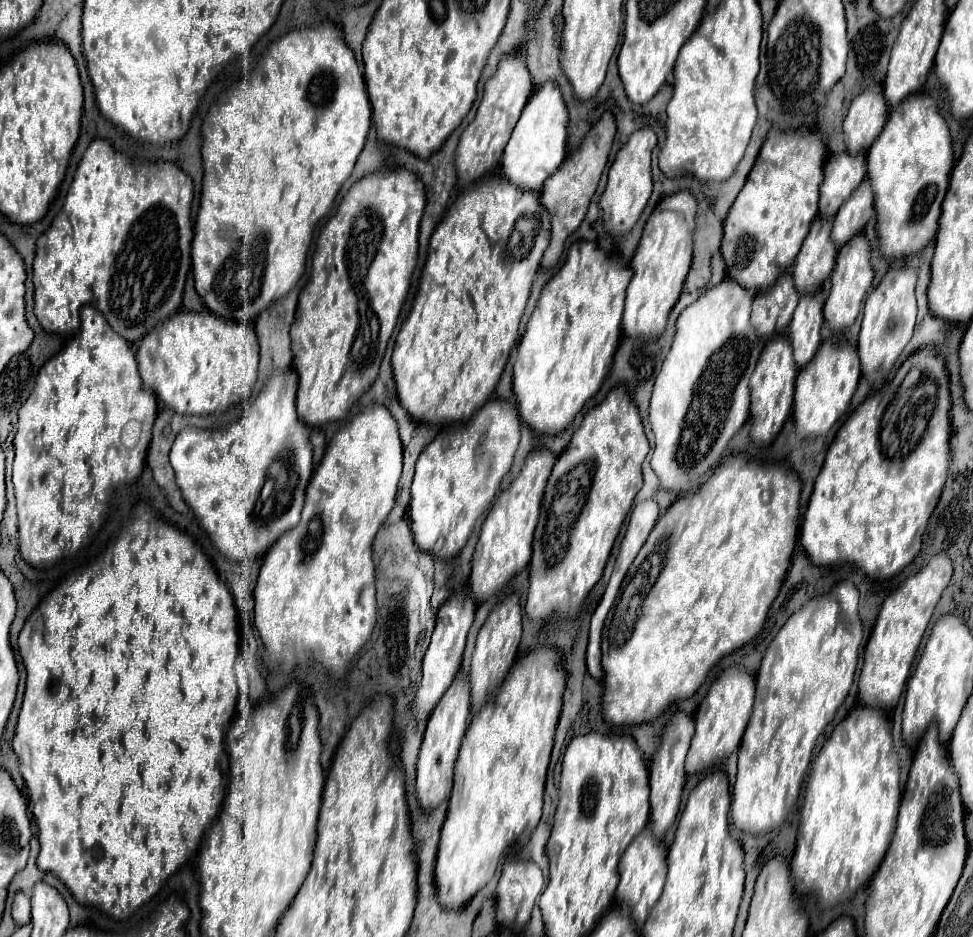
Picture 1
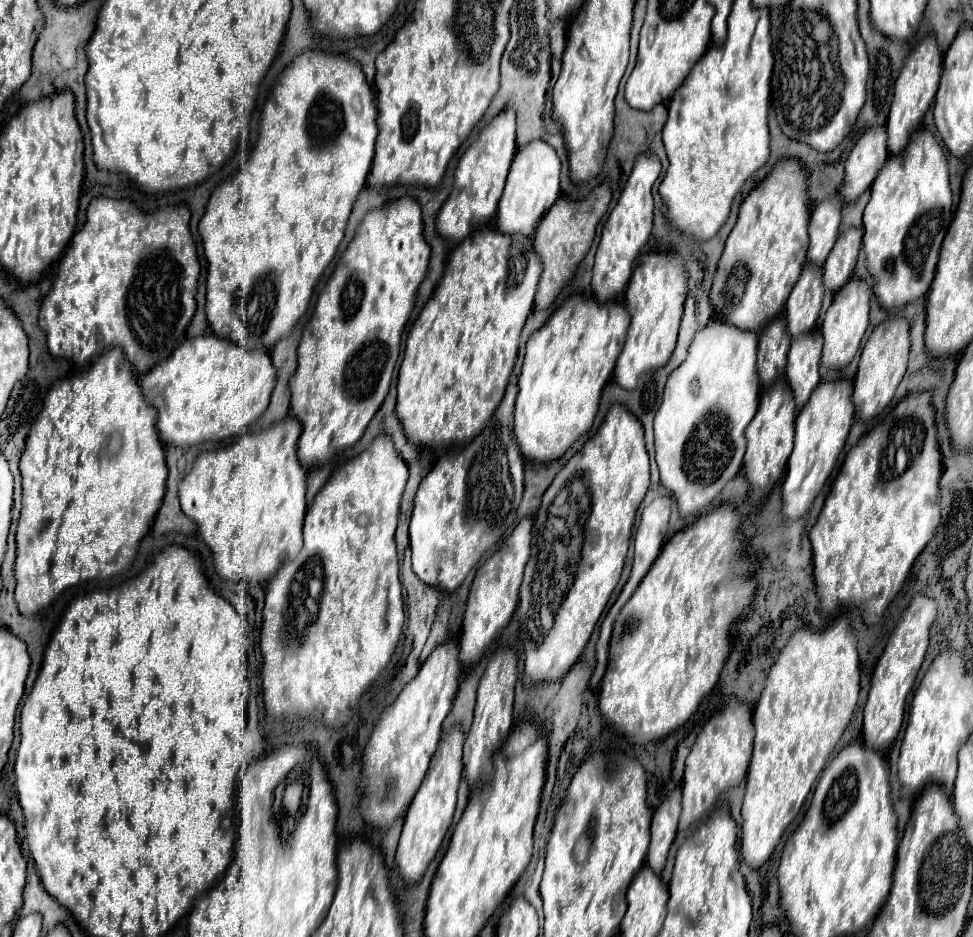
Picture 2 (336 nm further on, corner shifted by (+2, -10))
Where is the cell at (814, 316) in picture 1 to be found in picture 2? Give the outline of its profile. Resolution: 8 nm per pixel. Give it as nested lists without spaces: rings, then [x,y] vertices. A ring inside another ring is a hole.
[[[818,331],[800,335],[798,339],[792,341],[788,353],[786,377],[792,387],[798,411],[808,403],[812,391],[820,383],[820,373],[818,373],[820,355],[822,355],[822,335]]]

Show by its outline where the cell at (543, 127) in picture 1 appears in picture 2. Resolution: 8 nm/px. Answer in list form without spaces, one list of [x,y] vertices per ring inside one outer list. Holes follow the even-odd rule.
[[[532,141],[526,147],[518,149],[512,161],[506,189],[498,203],[496,225],[502,233],[508,233],[508,235],[520,233],[530,237],[534,235],[544,213],[552,207],[552,203],[558,197],[560,197],[560,159],[546,141]]]

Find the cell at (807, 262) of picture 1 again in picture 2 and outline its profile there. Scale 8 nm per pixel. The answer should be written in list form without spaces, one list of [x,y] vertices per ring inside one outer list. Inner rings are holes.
[[[804,265],[798,283],[794,285],[786,303],[786,329],[792,339],[810,333],[820,315],[824,297],[822,269]]]

